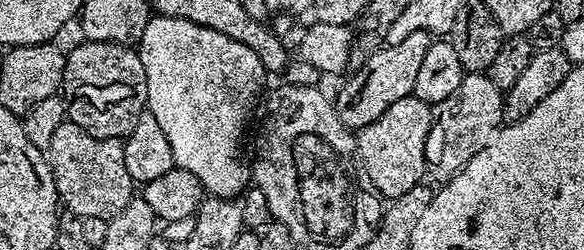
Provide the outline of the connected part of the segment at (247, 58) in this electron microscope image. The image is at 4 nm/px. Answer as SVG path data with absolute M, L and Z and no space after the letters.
M158 16L158 36L154 36L150 40L150 48L137 49L140 62L144 62L144 74L146 75L146 107L152 114L152 118L156 118L156 122L160 125L160 130L164 130L168 142L172 146L172 158L175 165L184 170L188 170L190 174L196 174L196 178L202 183L203 189L211 197L214 198L238 198L241 192L245 190L246 183L249 185L252 180L252 172L242 161L242 139L246 136L246 123L250 120L250 115L254 112L254 103L263 95L262 79L268 76L267 70L260 62L260 58L248 46L244 46L244 42L236 42L232 38L228 38L228 34L220 34L211 28L200 26L196 22L188 22L184 18L172 18L171 16Z

